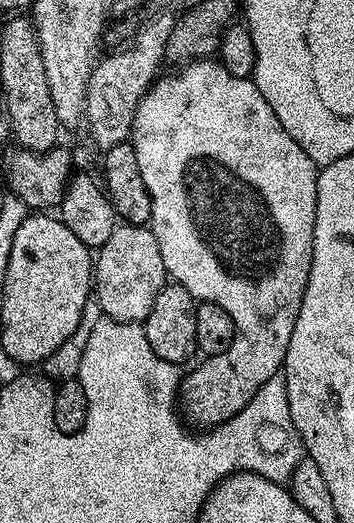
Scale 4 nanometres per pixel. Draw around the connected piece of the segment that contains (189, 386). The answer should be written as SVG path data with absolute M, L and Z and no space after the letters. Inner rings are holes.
M214 58L193 61L192 66L179 67L175 72L178 72L175 76L163 75L155 79L144 94L144 98L139 100L134 115L132 143L136 150L136 162L140 162L140 178L144 178L144 186L148 186L148 194L152 198L149 227L154 237L157 240L182 240L182 268L206 268L206 280L238 280L238 320L234 323L234 341L228 346L228 350L215 356L205 357L199 368L192 369L190 373L187 371L180 385L180 408L185 419L191 425L213 426L223 424L225 420L244 410L244 406L252 402L260 386L264 386L268 378L277 376L283 371L288 354L288 342L292 342L292 326L296 326L296 318L300 314L300 302L304 298L304 290L308 286L308 274L312 266L316 186L320 168L312 162L312 158L308 158L308 154L304 154L304 150L291 138L288 130L280 126L280 118L272 114L272 106L264 102L264 94L260 94L253 79L227 72L225 66ZM234 216L243 216L246 219L242 224L242 248L254 263L250 273L234 268Z

